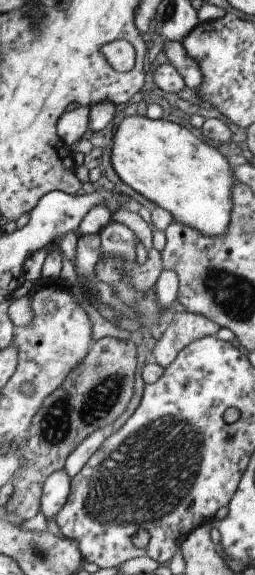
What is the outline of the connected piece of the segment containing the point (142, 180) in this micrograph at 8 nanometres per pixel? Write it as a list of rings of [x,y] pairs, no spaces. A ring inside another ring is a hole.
[[[133,115],[123,117],[113,133],[108,133],[103,142],[112,142],[110,164],[117,178],[130,186],[137,194],[145,196],[159,208],[167,210],[173,221],[196,228],[208,237],[223,235],[230,217],[230,188],[237,183],[231,177],[231,168],[225,158],[213,147],[194,136],[187,127],[165,119],[149,119]]]

